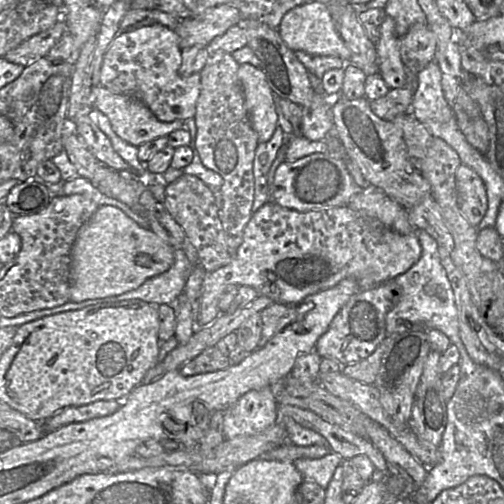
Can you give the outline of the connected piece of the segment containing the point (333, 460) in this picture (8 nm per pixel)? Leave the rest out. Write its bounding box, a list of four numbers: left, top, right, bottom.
[293,452,343,489]

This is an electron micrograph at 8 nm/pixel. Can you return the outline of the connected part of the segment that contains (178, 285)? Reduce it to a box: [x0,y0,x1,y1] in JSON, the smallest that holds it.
[106,249,194,306]

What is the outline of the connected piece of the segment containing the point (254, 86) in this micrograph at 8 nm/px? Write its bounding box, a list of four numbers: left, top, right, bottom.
[237,63,277,143]

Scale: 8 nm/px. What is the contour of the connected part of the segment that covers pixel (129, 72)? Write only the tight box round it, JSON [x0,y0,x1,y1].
[100,22,200,122]

